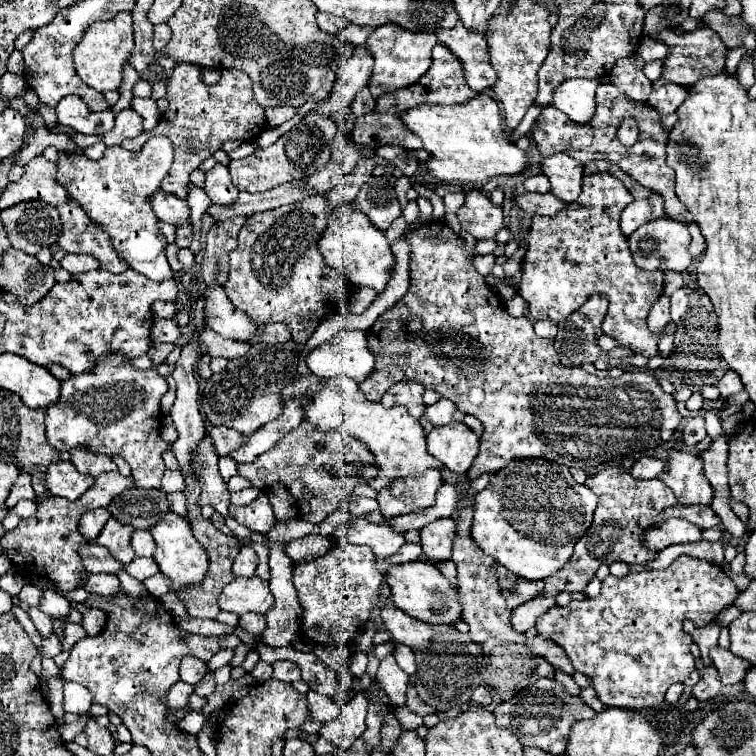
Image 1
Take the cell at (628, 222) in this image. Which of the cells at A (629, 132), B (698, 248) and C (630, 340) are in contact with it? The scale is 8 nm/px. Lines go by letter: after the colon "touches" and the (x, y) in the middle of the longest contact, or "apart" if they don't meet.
A: apart
B: apart
C: touches (619, 219)

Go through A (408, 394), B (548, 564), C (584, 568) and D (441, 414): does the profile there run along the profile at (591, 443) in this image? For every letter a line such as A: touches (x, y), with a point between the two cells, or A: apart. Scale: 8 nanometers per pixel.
A: touches (401, 381)
B: touches (532, 457)
C: touches (606, 465)
D: touches (451, 400)

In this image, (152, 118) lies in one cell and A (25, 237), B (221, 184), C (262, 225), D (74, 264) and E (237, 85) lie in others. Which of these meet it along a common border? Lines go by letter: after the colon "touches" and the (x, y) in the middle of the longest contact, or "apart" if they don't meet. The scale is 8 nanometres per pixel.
A: apart
B: apart
C: apart
D: apart
E: touches (155, 125)

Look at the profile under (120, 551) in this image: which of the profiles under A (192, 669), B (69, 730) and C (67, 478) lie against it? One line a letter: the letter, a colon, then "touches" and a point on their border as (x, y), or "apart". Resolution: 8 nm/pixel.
A: apart
B: apart
C: apart

